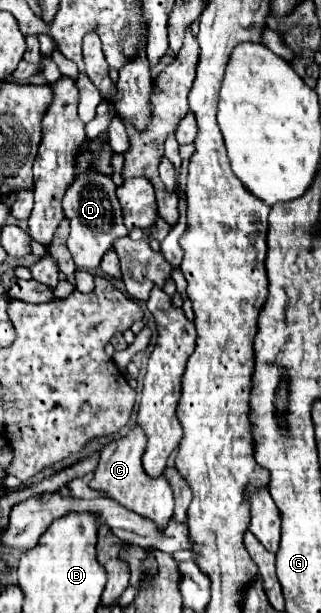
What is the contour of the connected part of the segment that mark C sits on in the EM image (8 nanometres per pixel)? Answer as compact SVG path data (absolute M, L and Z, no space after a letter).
M135 427L127 437L121 437L117 441L109 443L101 451L99 465L95 469L95 477L91 479L89 487L105 493L109 499L117 501L125 509L129 509L145 519L155 521L155 525L159 529L163 529L163 527L167 527L169 519L173 517L173 491L163 475L153 479L143 471L141 455L143 455L145 445L147 445L147 437L145 437L143 429L139 429L139 427Z

